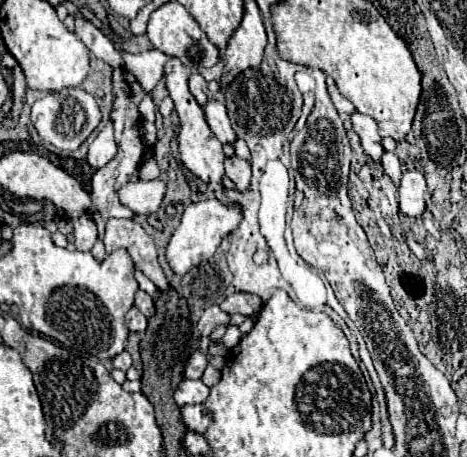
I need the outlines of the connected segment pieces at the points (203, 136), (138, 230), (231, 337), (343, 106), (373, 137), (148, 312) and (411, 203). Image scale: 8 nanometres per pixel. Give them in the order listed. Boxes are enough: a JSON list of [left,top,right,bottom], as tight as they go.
[[166,59,224,183],[104,219,170,291],[222,325,242,349],[328,81,356,115],[352,113,384,161],[136,291,154,317],[398,171,426,217]]

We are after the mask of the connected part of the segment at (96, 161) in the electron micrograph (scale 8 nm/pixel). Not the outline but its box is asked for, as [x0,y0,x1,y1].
[88,121,116,169]

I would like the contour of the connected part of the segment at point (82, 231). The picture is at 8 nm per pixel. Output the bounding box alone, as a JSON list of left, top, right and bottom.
[72,215,98,251]

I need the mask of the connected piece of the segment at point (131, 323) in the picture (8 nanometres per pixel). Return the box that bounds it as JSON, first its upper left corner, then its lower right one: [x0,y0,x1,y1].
[126,307,146,333]

